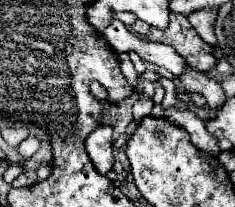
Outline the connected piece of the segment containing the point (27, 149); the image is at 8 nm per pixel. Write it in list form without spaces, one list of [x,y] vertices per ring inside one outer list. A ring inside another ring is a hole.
[[[27,137],[27,139],[17,147],[17,151],[19,151],[19,155],[21,155],[23,159],[31,159],[31,157],[37,153],[37,149],[39,149],[39,141],[37,141],[35,137]]]

